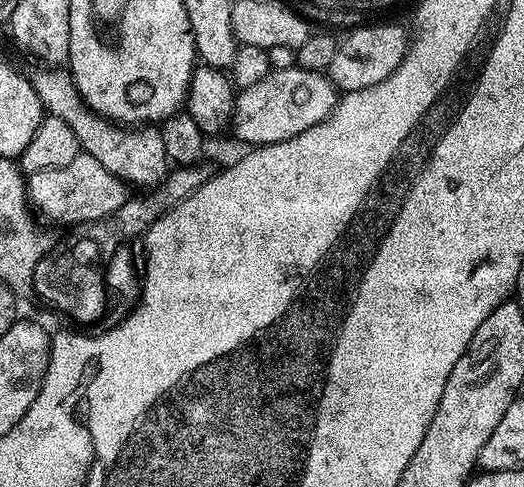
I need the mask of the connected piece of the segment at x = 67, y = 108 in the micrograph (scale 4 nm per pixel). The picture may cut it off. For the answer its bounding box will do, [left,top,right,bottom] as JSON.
[32,70,168,189]

